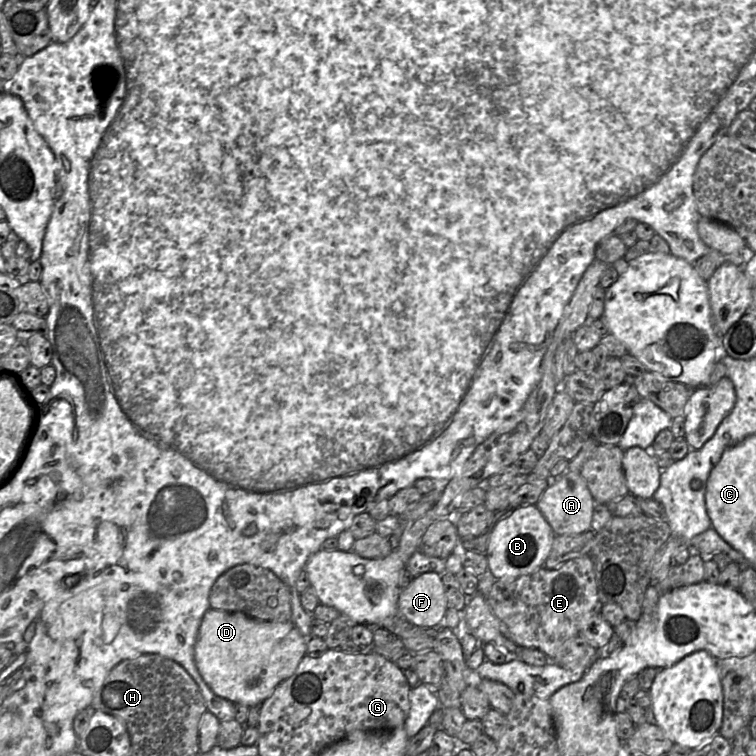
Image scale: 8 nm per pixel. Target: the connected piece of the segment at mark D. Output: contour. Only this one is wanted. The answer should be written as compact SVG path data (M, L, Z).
M209 608L199 627L194 646L194 660L203 680L217 696L234 704L252 707L261 705L281 682L295 672L307 654L307 639L292 621L266 622L254 619L243 612L226 612Z

